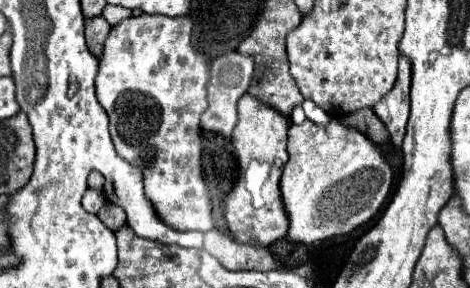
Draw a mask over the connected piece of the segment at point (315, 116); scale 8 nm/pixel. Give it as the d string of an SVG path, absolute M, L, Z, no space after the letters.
M305 100L305 102L303 102L303 108L305 108L307 118L313 120L313 122L327 122L327 120L329 120L327 112L325 112L323 108L319 108L313 100Z

